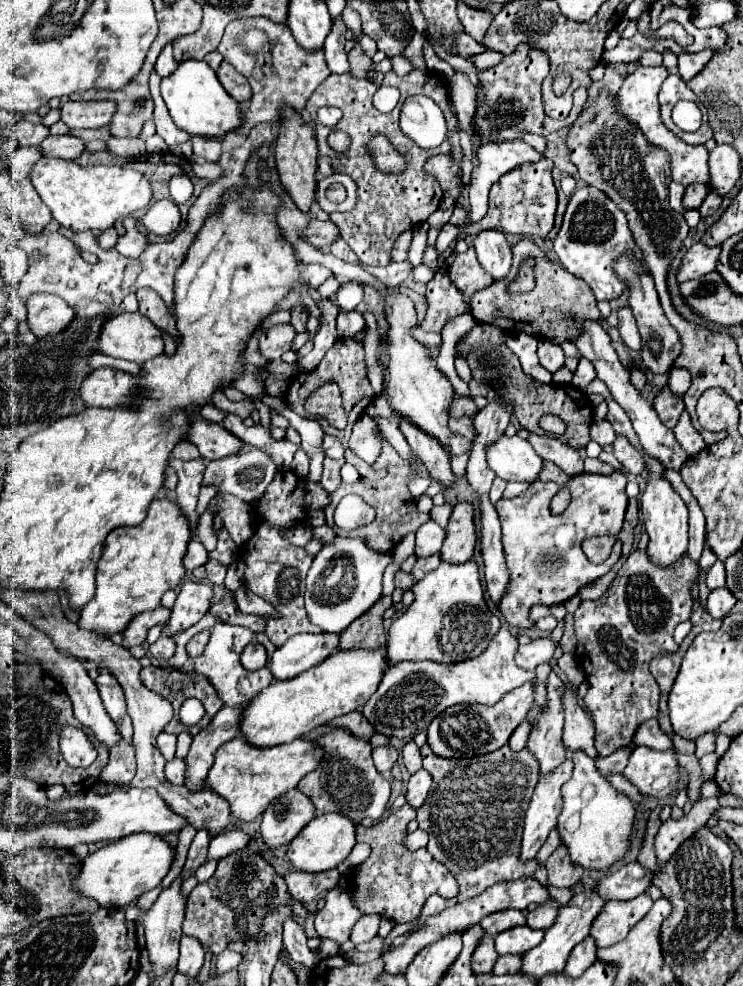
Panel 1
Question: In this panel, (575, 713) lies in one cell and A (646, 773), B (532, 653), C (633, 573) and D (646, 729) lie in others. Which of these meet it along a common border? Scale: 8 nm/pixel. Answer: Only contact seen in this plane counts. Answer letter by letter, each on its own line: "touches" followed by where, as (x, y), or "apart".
A: apart
B: apart
C: touches (594, 738)
D: apart

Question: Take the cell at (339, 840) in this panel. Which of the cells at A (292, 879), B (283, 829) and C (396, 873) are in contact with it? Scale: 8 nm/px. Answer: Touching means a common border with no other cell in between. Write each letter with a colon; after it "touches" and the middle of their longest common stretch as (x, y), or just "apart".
A: touches (313, 872)
B: touches (301, 829)
C: touches (355, 833)

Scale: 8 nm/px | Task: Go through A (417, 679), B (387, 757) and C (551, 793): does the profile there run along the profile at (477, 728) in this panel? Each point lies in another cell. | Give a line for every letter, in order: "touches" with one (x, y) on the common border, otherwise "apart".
A: touches (477, 702)
B: apart
C: apart

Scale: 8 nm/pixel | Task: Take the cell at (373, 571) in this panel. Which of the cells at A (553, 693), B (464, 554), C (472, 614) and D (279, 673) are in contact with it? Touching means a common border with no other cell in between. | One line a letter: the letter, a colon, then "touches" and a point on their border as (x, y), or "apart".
A: apart
B: apart
C: apart
D: touches (330, 632)

